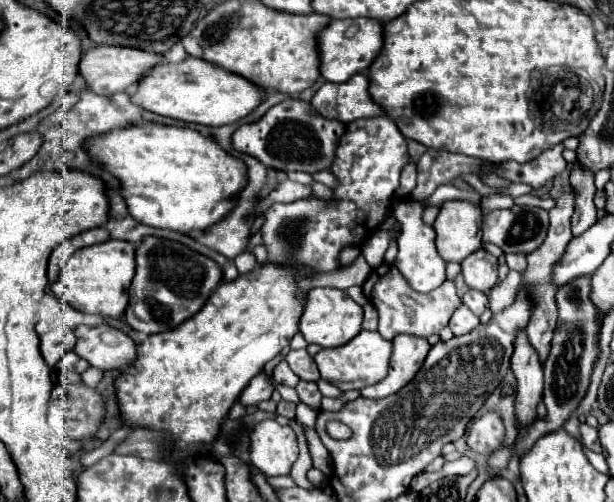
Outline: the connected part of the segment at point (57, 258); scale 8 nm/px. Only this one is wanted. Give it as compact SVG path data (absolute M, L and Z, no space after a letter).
M64 241L62 245L58 245L58 247L52 251L52 255L50 255L50 259L48 259L48 279L50 279L50 283L56 281L60 267L68 261L68 257L70 257L74 251L76 251L76 247L74 247L70 241Z

